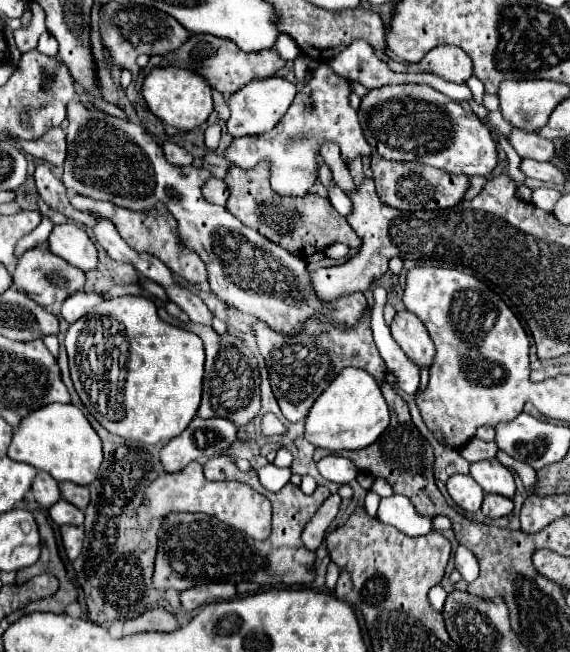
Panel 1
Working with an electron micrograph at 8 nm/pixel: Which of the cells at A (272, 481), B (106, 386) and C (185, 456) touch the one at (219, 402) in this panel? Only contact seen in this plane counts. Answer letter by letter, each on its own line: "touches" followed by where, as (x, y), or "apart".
A: apart
B: touches (203, 349)
C: touches (219, 416)

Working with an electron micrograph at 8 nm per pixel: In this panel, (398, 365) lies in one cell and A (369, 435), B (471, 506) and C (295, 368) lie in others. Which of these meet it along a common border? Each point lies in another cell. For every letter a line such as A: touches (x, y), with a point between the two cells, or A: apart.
A: apart
B: apart
C: touches (374, 341)

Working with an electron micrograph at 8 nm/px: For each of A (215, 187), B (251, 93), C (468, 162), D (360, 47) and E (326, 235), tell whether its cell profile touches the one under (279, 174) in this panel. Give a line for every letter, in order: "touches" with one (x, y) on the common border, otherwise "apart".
A: apart
B: touches (274, 125)
C: touches (362, 132)
D: touches (334, 73)
E: touches (286, 194)

